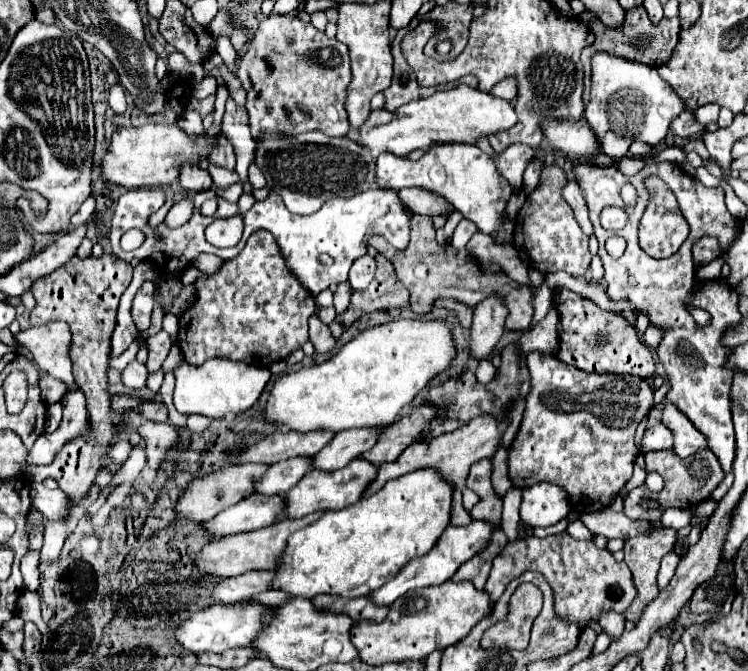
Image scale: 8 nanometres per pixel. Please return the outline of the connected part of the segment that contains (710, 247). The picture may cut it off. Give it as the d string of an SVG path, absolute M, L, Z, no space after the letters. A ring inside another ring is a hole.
M704 235L702 239L698 239L694 243L694 249L692 249L692 255L696 259L696 265L698 267L709 264L716 258L719 258L726 253L728 249L722 251L716 238Z

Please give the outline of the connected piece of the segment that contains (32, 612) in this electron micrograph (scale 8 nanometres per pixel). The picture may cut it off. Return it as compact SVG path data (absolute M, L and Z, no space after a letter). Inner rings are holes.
M25 590L18 598L17 612L18 615L25 621L34 622L42 634L48 632L48 625L44 622L41 616L41 601L40 594L37 591Z

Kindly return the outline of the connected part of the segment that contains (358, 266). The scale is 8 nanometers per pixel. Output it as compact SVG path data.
M362 255L352 263L348 281L354 289L366 289L366 285L370 285L370 281L374 279L374 271L376 271L376 259L370 255Z

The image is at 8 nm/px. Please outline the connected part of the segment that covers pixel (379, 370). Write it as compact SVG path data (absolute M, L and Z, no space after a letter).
M392 319L390 323L358 333L322 365L278 377L268 397L266 419L302 433L318 427L340 433L354 427L392 423L402 407L410 405L434 377L452 365L456 353L448 321Z

